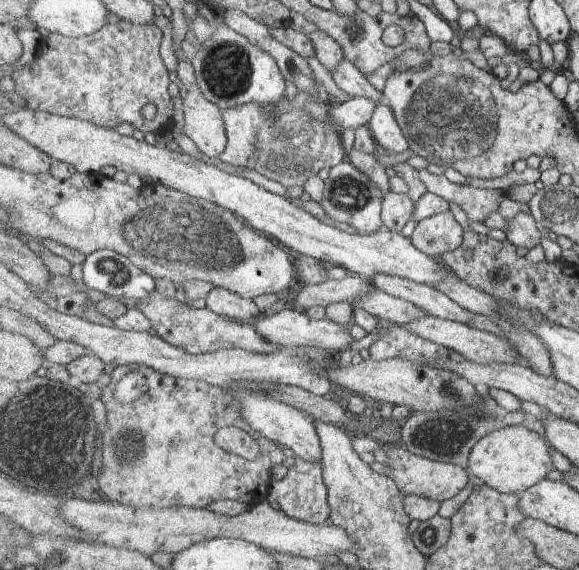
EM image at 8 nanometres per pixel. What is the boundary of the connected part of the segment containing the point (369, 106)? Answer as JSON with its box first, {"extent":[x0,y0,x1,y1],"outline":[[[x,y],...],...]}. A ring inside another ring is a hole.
{"extent":[330,97,377,133],"outline":[[[351,97],[344,104],[332,106],[330,116],[338,132],[342,133],[343,130],[350,128],[360,128],[362,124],[368,125],[376,107],[377,103],[370,98]]]}

